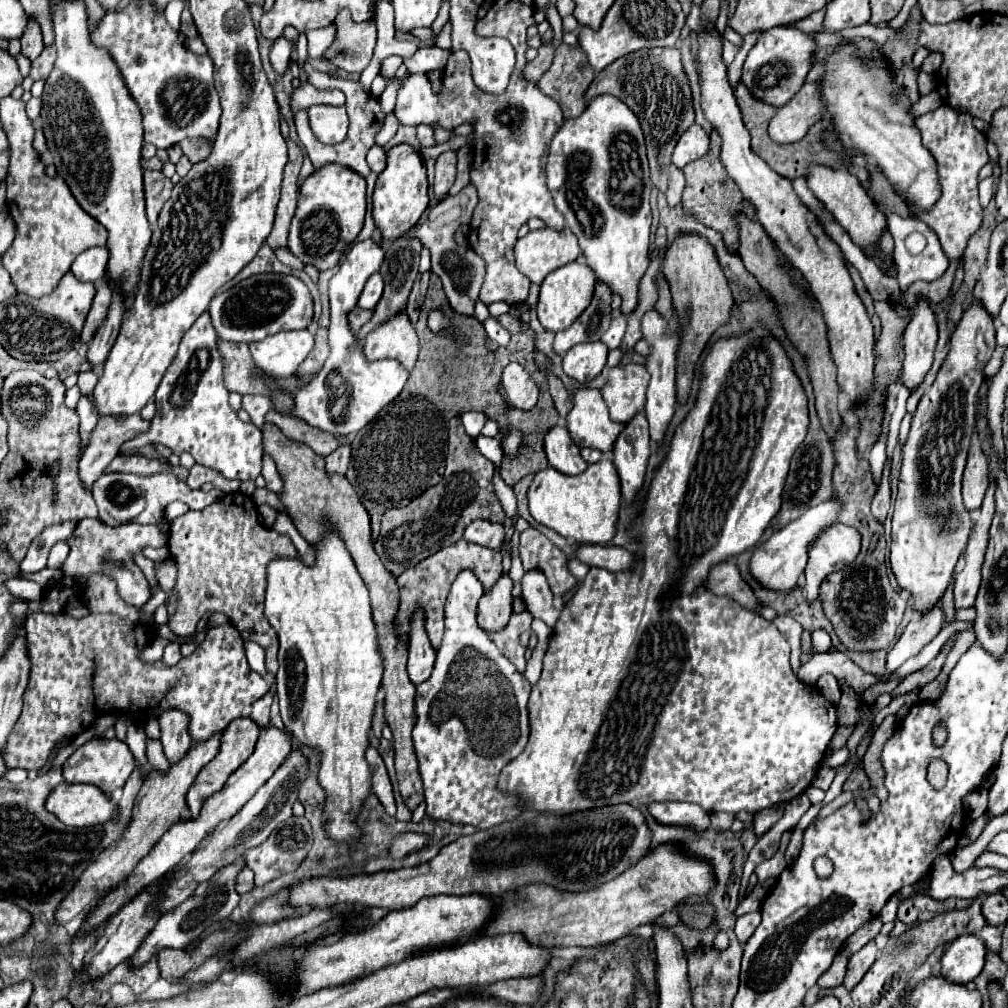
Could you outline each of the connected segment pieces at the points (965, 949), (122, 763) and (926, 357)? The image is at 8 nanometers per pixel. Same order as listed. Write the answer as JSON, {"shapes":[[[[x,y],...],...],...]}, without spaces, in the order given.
{"shapes":[[[[961,935],[945,947],[941,957],[941,975],[953,983],[973,981],[985,965],[985,941],[977,935]]],[[[91,739],[81,745],[63,765],[63,779],[67,783],[91,783],[103,793],[113,793],[117,787],[123,787],[129,775],[133,773],[137,761],[133,759],[129,747],[119,739]]],[[[919,299],[911,309],[911,321],[905,329],[905,361],[901,383],[913,393],[925,379],[927,371],[933,365],[933,355],[937,347],[937,319],[931,305],[925,299]]]]}

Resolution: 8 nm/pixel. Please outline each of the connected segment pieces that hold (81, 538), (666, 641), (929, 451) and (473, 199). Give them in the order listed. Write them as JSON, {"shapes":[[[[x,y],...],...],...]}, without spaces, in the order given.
{"shapes":[[[[81,519],[67,543],[71,545],[71,553],[63,563],[63,571],[69,573],[69,577],[75,577],[77,581],[85,583],[93,573],[103,573],[117,581],[119,595],[125,603],[141,607],[149,601],[151,591],[145,575],[141,575],[141,569],[133,563],[133,551],[143,551],[143,547],[165,547],[167,539],[159,525],[125,523],[119,527],[109,527],[93,519]]],[[[757,329],[733,339],[719,339],[711,347],[703,365],[699,399],[693,411],[687,415],[687,419],[677,427],[669,445],[667,459],[653,477],[647,501],[643,505],[643,513],[635,521],[633,535],[643,547],[643,559],[639,559],[639,565],[635,569],[625,573],[611,573],[605,569],[591,567],[585,581],[577,587],[577,593],[563,607],[543,659],[543,675],[539,683],[531,689],[529,743],[525,751],[503,769],[499,789],[517,793],[527,809],[557,811],[561,815],[577,809],[593,809],[631,801],[639,801],[645,805],[653,801],[687,801],[701,805],[707,813],[727,811],[735,815],[741,809],[757,813],[761,809],[787,803],[799,797],[811,785],[819,769],[819,763],[825,755],[825,749],[837,731],[835,705],[829,703],[815,687],[805,685],[793,675],[789,667],[789,643],[785,643],[785,637],[777,631],[777,627],[773,627],[771,621],[737,605],[737,601],[729,597],[717,597],[705,591],[705,587],[701,587],[711,565],[753,547],[763,535],[765,527],[781,509],[781,491],[789,471],[789,461],[799,443],[805,439],[807,427],[809,417],[805,391],[797,375],[793,373],[791,361],[787,359],[783,347],[765,329]]],[[[971,305],[955,333],[949,341],[949,355],[943,363],[943,367],[937,373],[935,383],[931,389],[921,397],[919,407],[911,421],[911,431],[907,437],[907,443],[903,447],[903,467],[899,477],[899,493],[895,499],[893,509],[893,533],[891,533],[891,571],[897,579],[897,585],[911,593],[913,603],[911,607],[919,613],[931,611],[943,597],[943,593],[949,589],[949,583],[953,579],[953,569],[959,559],[959,555],[965,551],[973,521],[969,517],[969,511],[965,511],[963,499],[961,499],[961,477],[967,461],[967,449],[975,427],[975,413],[977,413],[977,391],[983,383],[983,367],[989,361],[989,355],[995,351],[995,321],[981,311],[981,305]]],[[[467,185],[459,195],[447,197],[439,205],[435,205],[429,211],[429,217],[421,227],[413,227],[409,233],[403,235],[405,239],[419,239],[421,245],[429,249],[431,271],[435,275],[439,275],[439,279],[443,283],[443,291],[449,299],[449,305],[453,307],[453,311],[467,315],[467,317],[475,317],[475,313],[473,313],[475,303],[479,299],[479,291],[481,291],[481,285],[485,281],[485,261],[471,247],[457,245],[455,233],[461,225],[471,223],[475,205],[477,205],[477,193],[473,191],[473,185]]]]}

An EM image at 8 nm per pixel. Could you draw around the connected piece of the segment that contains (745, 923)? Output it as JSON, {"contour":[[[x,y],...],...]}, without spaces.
{"contour":[[[753,911],[753,913],[747,913],[743,917],[737,917],[737,923],[733,927],[737,939],[741,943],[745,943],[755,933],[755,929],[759,927],[759,923],[761,923],[761,913],[759,911]]]}

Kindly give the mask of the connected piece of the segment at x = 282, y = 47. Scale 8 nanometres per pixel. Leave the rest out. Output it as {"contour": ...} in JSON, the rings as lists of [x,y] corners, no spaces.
{"contour":[[[285,37],[277,39],[275,45],[271,47],[271,63],[273,63],[273,69],[277,73],[283,73],[287,69],[287,63],[289,63],[289,55],[291,55],[291,41],[287,41]]]}

